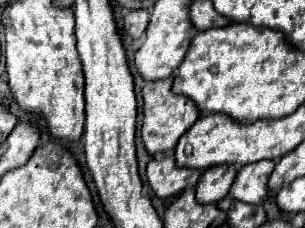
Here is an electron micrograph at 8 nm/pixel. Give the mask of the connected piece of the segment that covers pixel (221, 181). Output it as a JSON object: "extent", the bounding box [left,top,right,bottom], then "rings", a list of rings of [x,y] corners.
{"extent":[195,165,237,205],"rings":[[[217,165],[207,169],[197,181],[197,189],[195,189],[197,203],[207,205],[221,201],[227,195],[235,175],[237,175],[235,165]]]}

